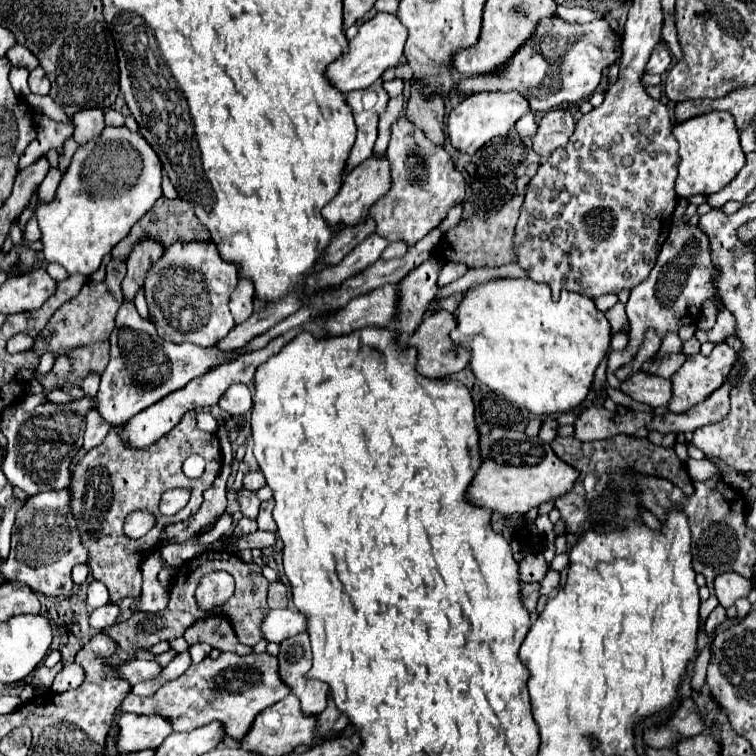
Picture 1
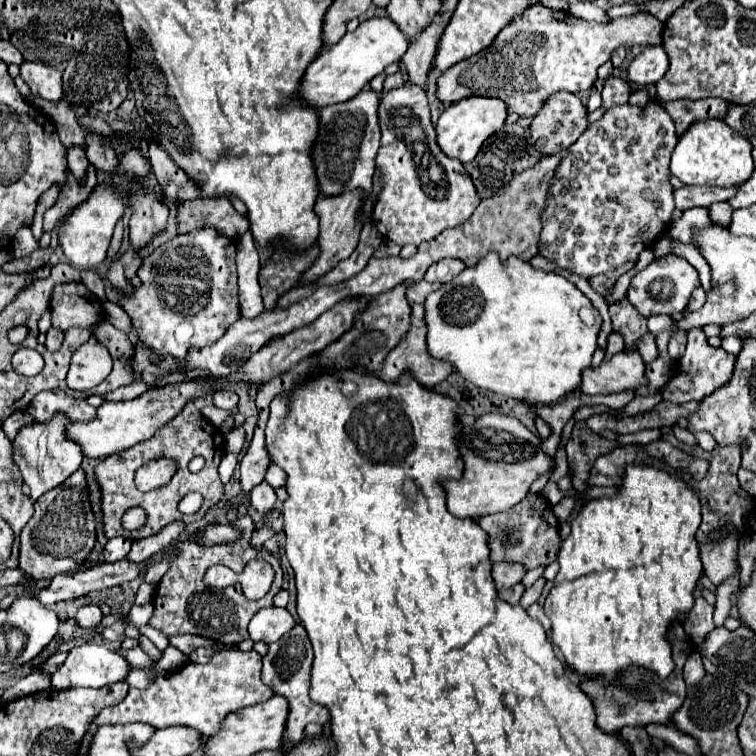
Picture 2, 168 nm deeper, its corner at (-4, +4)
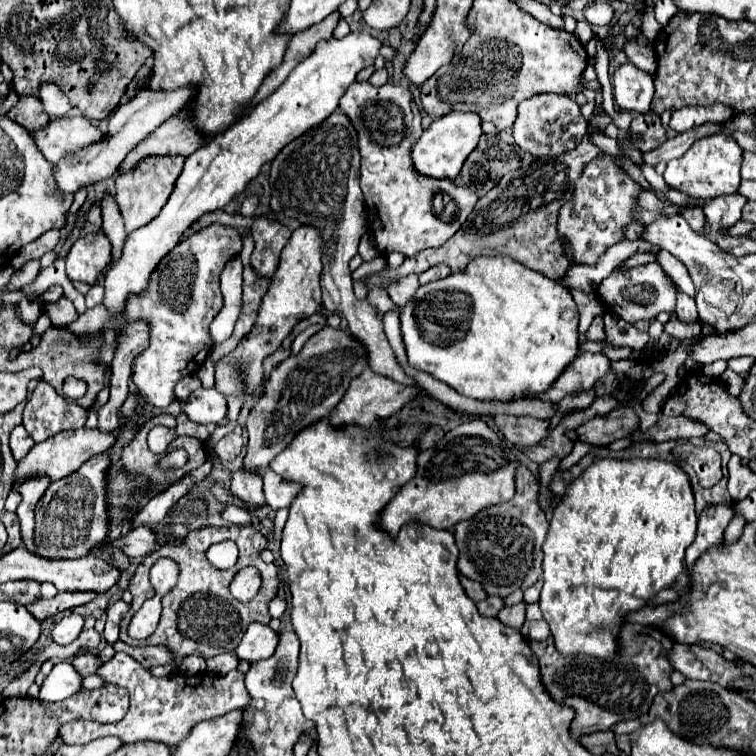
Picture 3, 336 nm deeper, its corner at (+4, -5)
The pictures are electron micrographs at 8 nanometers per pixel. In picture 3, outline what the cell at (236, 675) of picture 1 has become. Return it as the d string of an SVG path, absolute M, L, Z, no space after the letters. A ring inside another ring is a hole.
M115 653L111 661L107 661L97 671L107 683L117 687L125 687L129 691L129 711L119 723L95 723L95 721L73 721L61 727L59 737L67 745L85 745L93 739L115 735L123 743L137 743L137 741L161 741L169 747L177 747L189 731L207 719L221 717L235 709L243 709L251 703L251 695L245 689L245 675L239 669L229 671L223 677L213 675L183 675L175 673L163 679L153 677L143 665L131 659L127 653Z

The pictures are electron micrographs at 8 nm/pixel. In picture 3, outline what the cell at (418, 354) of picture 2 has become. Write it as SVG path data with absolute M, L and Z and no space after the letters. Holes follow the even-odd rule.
M363 371L363 375L355 377L351 381L351 387L345 395L343 401L339 401L339 405L335 407L333 415L331 415L331 423L335 427L343 427L347 423L359 423L359 425L371 425L375 419L379 417L389 417L395 411L399 411L405 403L413 401L419 395L419 387L417 385L403 385L397 383L385 375L379 375L375 371Z

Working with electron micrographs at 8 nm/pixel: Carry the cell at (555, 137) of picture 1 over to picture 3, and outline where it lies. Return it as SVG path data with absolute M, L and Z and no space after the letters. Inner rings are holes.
M541 93L541 95L535 95L535 97L525 99L523 103L519 103L517 111L519 111L519 115L517 115L517 121L513 125L515 143L523 151L531 153L537 159L555 157L561 151L569 151L587 133L587 121L581 115L579 105L567 95Z

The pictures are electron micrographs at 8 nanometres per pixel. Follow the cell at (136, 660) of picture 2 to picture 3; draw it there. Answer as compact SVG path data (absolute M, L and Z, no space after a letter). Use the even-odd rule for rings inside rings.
M81 653L73 659L73 663L75 663L75 667L79 667L79 673L85 677L97 673L97 669L103 665L103 661L93 653Z

